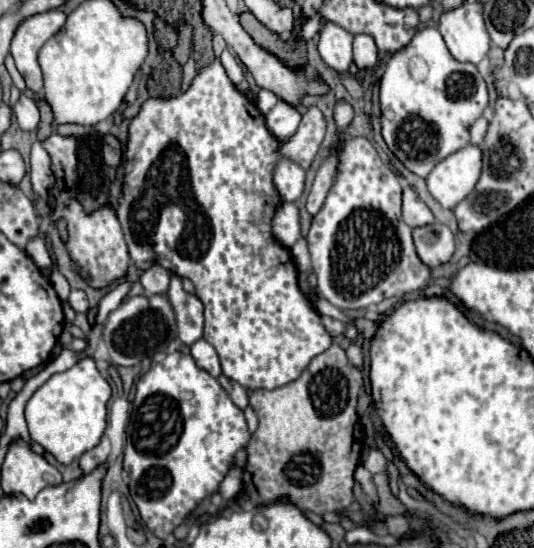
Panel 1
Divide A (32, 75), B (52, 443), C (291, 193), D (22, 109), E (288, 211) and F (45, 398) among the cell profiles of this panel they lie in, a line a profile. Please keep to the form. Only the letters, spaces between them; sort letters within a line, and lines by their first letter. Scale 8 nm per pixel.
A
B F
C
D
E

